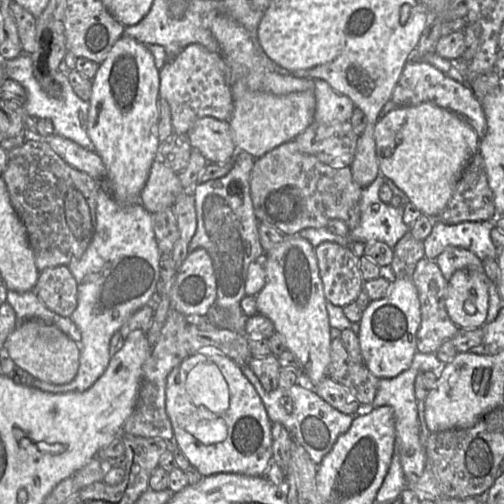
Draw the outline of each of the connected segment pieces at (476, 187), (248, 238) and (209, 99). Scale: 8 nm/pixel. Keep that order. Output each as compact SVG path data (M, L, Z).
M478 152L464 170L444 211L431 218L436 222L458 224L465 221L495 220L496 217L485 163Z
M238 150L228 174L221 178L197 183L190 191L195 199L197 228L189 243L189 252L204 248L210 255L216 277L217 298L214 305L229 314L229 328L244 334L248 316L242 311L240 302L245 294L245 282L249 265L264 258L258 219L250 195L250 175L255 158Z
M200 44L187 45L164 64L159 78L159 98L169 104L173 132L187 134L198 119L206 116L230 120L234 108L232 72L220 52L211 52Z

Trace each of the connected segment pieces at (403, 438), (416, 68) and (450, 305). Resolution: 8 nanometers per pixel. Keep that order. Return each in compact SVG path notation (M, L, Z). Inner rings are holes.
M416 352L410 368L394 378L380 379L378 390L372 407L391 406L395 412L395 430L396 441L399 446L400 462L403 468L403 473L406 477L406 482L417 481L424 473L426 464L426 442L431 434L430 430L424 428L420 432L420 422L418 419L418 400L415 396L415 380L420 372L434 371L439 377L442 368L445 364L442 363L436 353L424 354Z
M406 61L392 91L391 100L396 106L415 106L431 102L464 119L475 130L480 139L487 131L486 117L481 102L473 91L467 85L453 80L442 71L423 61Z
M470 269L455 271L448 280L445 306L450 319L459 328L482 327L486 323L489 292L480 273Z

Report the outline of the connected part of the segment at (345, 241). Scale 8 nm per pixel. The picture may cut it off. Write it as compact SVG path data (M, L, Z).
M379 170L376 179L369 186L362 189L360 199L360 224L355 229L351 230L348 236L342 237L336 235L331 233L327 228L307 228L294 235L307 239L314 248L318 247L324 241L333 242L346 247L349 247L353 242L367 243L381 241L386 243L389 247L394 248L398 241L409 231L410 226L406 225L403 221L404 209L385 204L380 199L379 191L383 184L387 184L393 194L399 196L405 204L410 202L407 196L398 191L395 183L391 179L385 177L382 171Z

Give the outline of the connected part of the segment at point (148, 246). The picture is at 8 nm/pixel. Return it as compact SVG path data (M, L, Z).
M102 188L96 201L96 231L84 254L67 267L77 283L77 307L70 317L62 317L46 308L33 291L7 291L6 303L14 309L17 325L29 319L42 319L45 323L56 325L63 333L74 340L80 349L80 365L75 378L68 384L55 385L34 378L31 374L18 366L12 369L8 377L16 384L31 386L51 393L65 393L71 391L85 391L102 376L107 369L110 355L110 340L125 320L141 307L150 304L160 278L161 253L157 246L153 229L153 215L149 213L139 201L119 203Z

